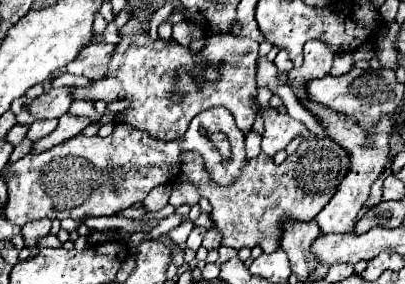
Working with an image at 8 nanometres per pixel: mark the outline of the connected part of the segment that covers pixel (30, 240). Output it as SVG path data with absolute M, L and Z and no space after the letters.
M49 219L31 221L21 229L21 234L24 240L26 240L26 245L29 248L33 248L30 257L34 257L39 253L39 249L37 249L38 242L49 233L49 229L51 229L51 221Z

